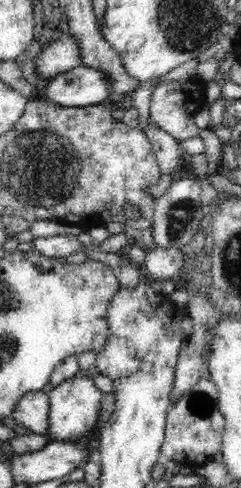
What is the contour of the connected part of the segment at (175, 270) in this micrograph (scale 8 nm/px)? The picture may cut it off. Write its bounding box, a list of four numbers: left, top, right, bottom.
[141,245,183,280]

